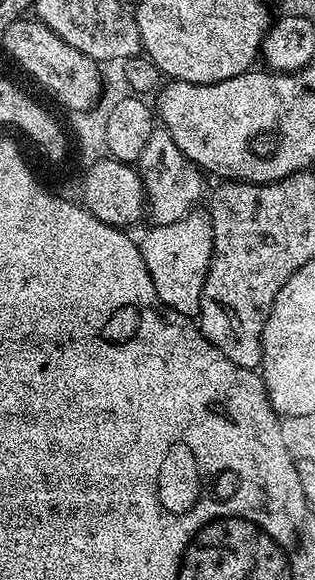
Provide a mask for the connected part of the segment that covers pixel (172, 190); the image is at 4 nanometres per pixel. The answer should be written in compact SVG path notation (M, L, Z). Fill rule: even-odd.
M157 127L145 143L137 162L139 176L143 179L143 192L147 195L146 208L155 225L168 225L192 212L203 197L204 174L198 165L193 164L177 147L173 135L162 127Z

